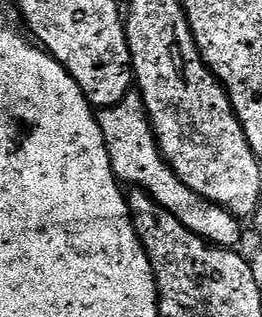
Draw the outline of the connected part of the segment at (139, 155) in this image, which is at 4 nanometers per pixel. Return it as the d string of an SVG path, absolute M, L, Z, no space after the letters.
M128 94L121 103L114 104L98 116L101 133L107 142L107 152L111 158L111 168L115 170L115 178L120 184L145 191L162 210L181 220L194 235L217 247L235 249L240 246L244 228L239 227L240 220L231 215L216 203L203 199L193 189L189 189L175 175L174 169L167 164L159 152L159 142L143 109L143 100L138 94Z

